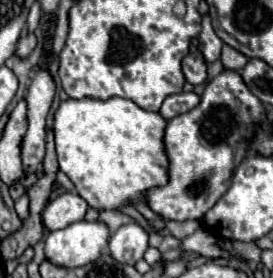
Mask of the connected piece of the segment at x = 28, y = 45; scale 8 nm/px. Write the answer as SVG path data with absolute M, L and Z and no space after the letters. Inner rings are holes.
M28 34L28 36L20 38L20 40L18 40L18 48L16 48L16 56L22 58L22 60L28 58L30 52L36 48L36 44L38 44L38 40L36 40L34 34Z

